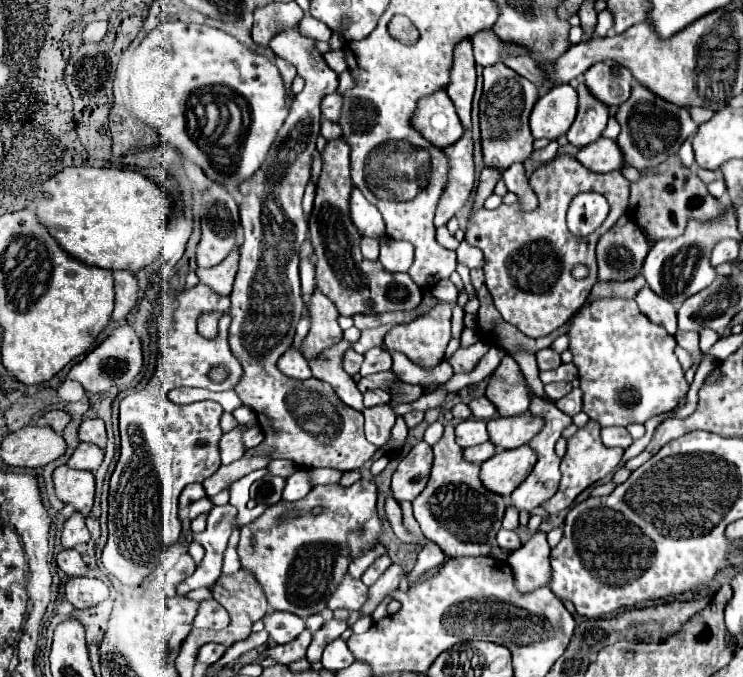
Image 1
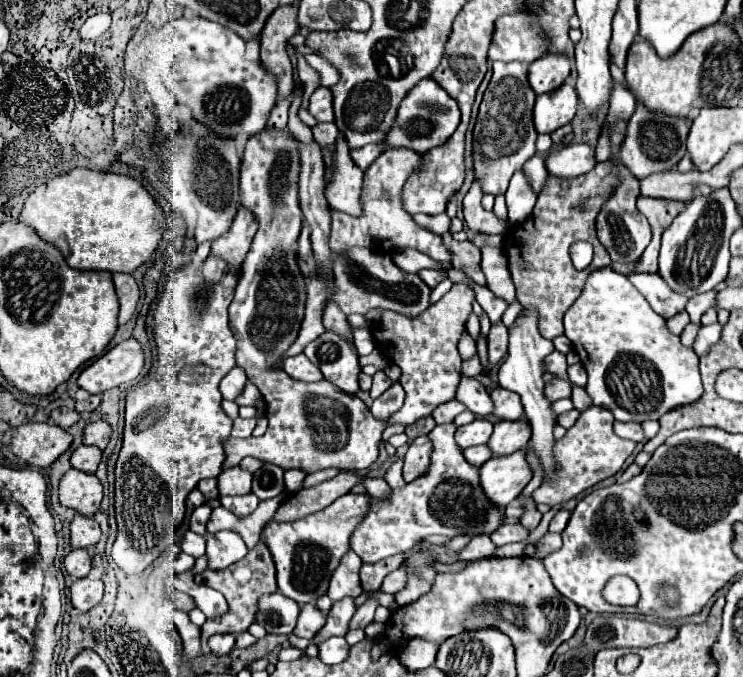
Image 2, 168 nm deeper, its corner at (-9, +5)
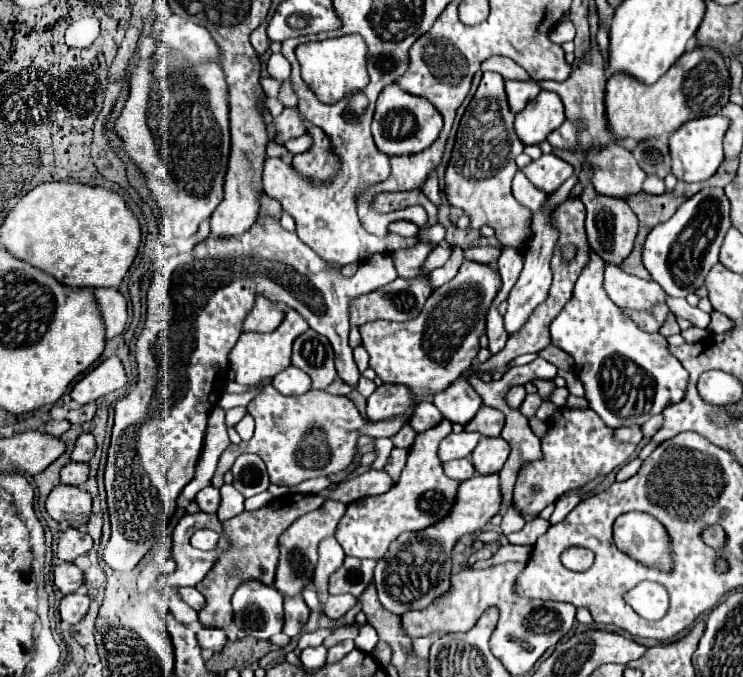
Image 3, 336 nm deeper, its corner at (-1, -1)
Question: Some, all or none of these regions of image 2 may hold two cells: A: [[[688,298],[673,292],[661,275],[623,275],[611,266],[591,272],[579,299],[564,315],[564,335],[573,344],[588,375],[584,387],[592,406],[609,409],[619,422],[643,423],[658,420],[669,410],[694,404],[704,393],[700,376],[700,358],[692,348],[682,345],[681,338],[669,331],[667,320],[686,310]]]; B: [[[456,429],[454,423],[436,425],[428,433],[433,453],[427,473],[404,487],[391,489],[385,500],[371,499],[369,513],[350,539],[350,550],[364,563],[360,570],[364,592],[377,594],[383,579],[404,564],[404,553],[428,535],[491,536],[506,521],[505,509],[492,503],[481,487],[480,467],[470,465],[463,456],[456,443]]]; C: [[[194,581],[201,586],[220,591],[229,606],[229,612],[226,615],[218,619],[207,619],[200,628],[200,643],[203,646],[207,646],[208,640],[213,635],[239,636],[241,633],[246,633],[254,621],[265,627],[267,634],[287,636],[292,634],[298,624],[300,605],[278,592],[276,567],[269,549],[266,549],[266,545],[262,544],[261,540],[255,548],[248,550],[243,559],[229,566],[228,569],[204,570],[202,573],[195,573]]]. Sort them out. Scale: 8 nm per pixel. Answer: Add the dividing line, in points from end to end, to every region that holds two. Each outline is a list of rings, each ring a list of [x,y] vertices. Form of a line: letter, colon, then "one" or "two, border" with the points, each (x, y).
A: two, border (628, 276), (628, 280), (642, 294), (648, 304), (666, 320)
B: two, border (403, 554), (395, 553), (377, 562), (364, 564)
C: two, border (278, 592), (264, 595), (259, 600), (255, 615), (256, 620)

